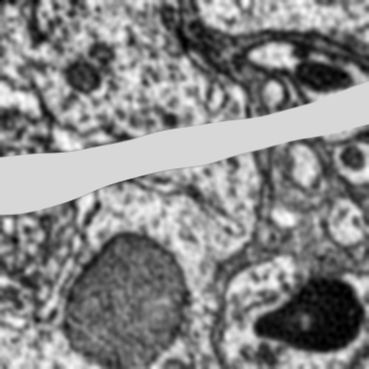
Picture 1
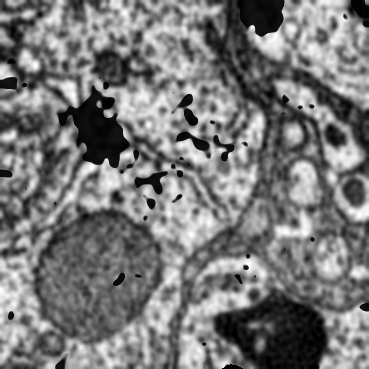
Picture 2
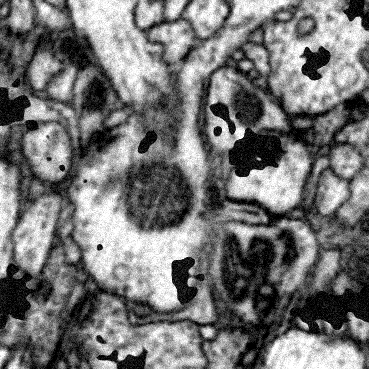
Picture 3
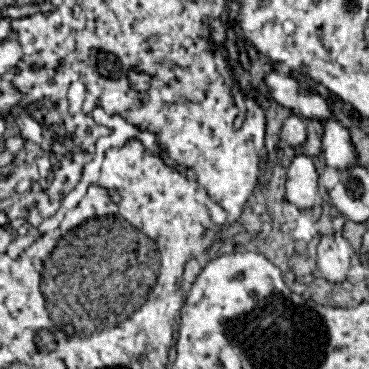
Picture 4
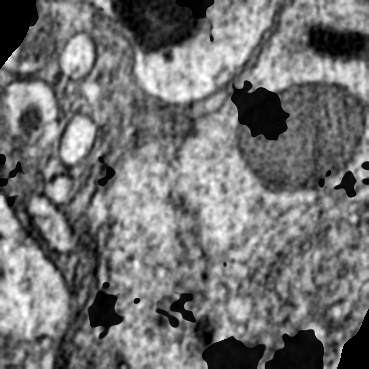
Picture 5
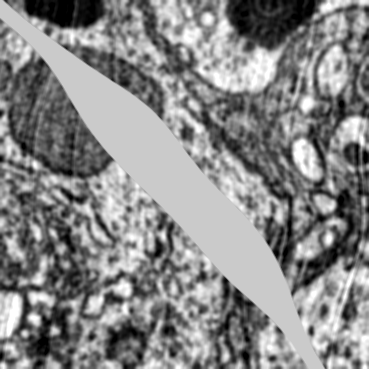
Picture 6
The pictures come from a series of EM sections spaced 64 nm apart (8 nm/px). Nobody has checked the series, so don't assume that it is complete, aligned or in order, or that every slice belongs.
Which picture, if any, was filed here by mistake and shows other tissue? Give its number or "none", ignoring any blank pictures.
3

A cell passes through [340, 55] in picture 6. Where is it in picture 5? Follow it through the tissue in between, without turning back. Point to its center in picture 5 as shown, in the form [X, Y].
[76, 61]

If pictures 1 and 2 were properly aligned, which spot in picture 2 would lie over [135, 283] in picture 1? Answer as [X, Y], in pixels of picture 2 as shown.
[110, 261]

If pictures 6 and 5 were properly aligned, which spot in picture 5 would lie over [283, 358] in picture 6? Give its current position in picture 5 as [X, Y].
[43, 324]

